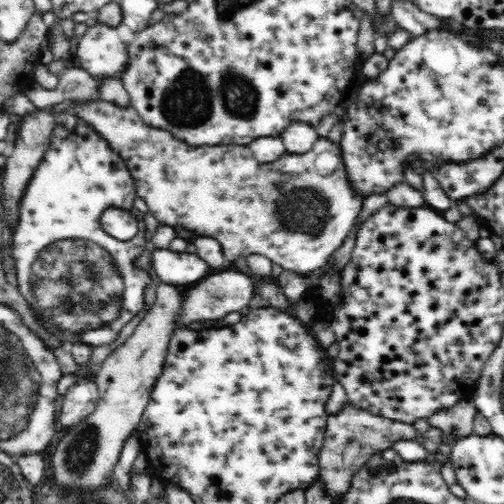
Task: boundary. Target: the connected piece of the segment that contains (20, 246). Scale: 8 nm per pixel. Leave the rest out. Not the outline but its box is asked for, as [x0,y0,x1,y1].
[13,120,150,347]

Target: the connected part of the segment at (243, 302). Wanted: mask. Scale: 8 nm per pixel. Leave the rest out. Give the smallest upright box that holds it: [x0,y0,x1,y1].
[179,268,252,326]

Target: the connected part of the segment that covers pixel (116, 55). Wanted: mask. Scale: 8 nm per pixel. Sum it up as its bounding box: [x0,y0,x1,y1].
[71,22,128,78]

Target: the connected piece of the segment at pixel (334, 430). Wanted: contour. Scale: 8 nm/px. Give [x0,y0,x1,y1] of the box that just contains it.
[319,402,444,498]

